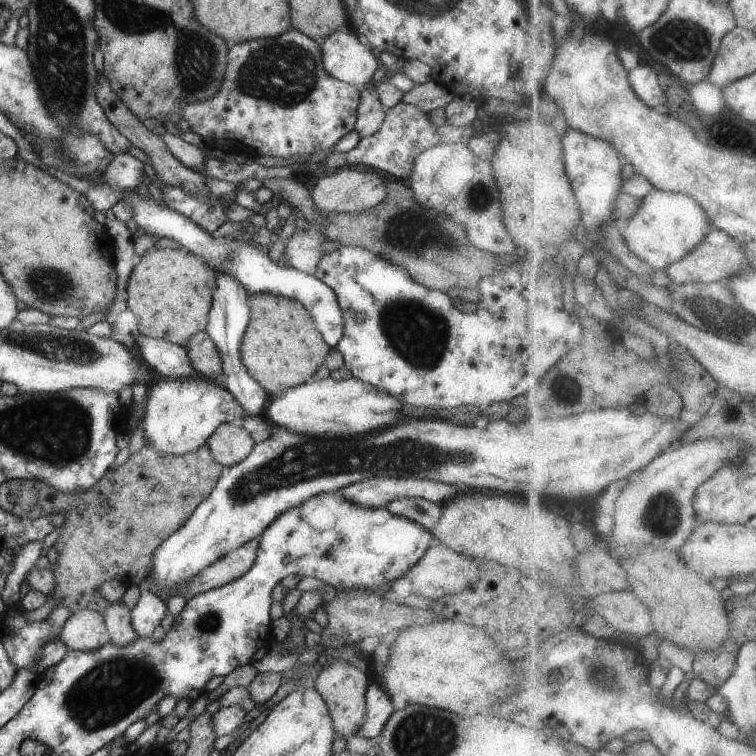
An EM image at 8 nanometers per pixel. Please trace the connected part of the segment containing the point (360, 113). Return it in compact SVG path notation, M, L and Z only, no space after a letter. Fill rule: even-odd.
M374 87L360 88L361 96L357 107L355 131L360 138L368 137L378 132L382 127L387 109L380 103Z

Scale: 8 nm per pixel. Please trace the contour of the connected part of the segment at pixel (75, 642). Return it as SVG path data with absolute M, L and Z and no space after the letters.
M85 609L73 613L59 633L59 640L72 651L92 652L111 643L100 613Z

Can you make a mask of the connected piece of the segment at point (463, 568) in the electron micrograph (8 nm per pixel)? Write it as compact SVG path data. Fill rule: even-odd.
M435 542L429 546L427 552L424 552L415 566L412 566L405 574L401 575L401 578L392 583L390 589L400 597L407 597L413 593L422 597L438 599L446 594L460 594L467 587L472 587L470 582L478 580L478 564L480 561L464 557L445 545Z

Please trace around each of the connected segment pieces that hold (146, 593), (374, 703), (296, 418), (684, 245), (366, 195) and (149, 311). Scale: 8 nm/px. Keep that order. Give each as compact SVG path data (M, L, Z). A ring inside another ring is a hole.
M149 575L138 584L140 599L131 610L131 626L138 637L150 637L168 611L168 604L151 592L153 581Z
M370 684L365 691L366 717L359 726L357 736L372 741L382 735L386 724L394 713L392 700L378 684Z
M354 377L349 380L336 381L332 378L313 379L302 385L283 390L280 396L270 395L264 411L268 425L284 428L291 432L310 437L354 437L399 423L398 410L403 406L392 396Z
M654 188L643 198L645 202L632 221L621 223L626 243L633 253L650 262L657 270L668 271L703 243L710 234L713 220L696 198Z
M339 169L330 173L316 182L316 186L311 188L310 195L313 206L321 213L322 217L329 215L352 215L362 213L376 207L382 200L385 200L387 191L384 180L376 172L362 172L362 170Z
M178 247L144 254L127 283L127 308L138 319L138 332L185 348L195 333L206 329L216 274L202 260Z

